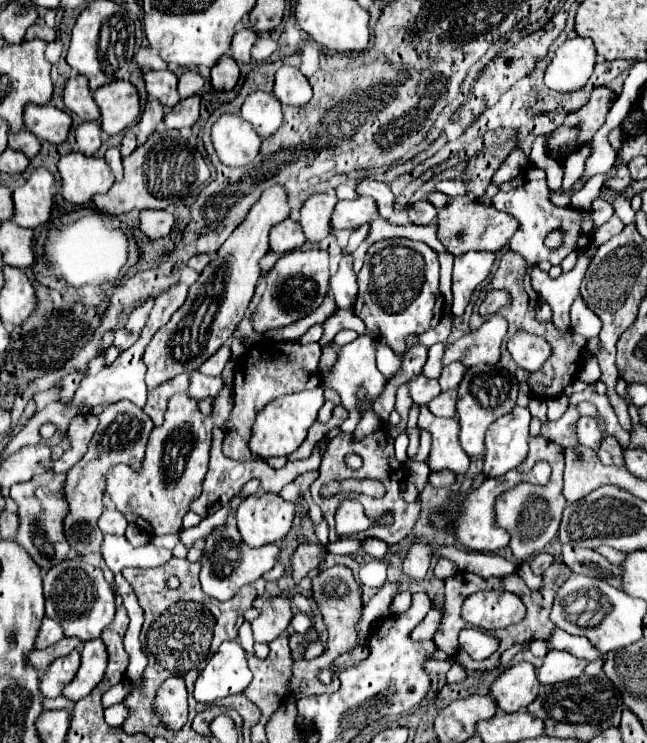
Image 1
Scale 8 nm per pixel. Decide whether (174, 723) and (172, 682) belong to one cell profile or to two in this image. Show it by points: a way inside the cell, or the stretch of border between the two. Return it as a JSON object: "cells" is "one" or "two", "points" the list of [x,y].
{"cells":"one","points":[[177,697]]}

